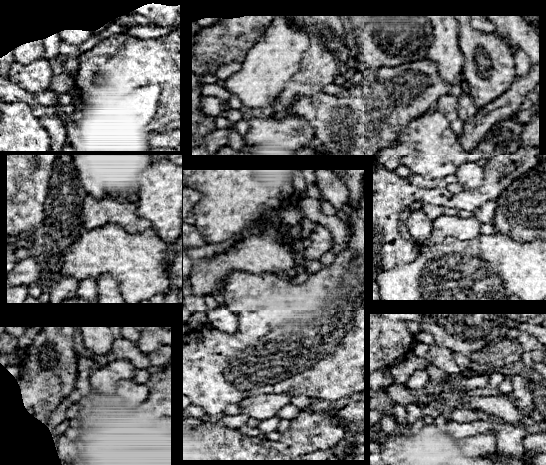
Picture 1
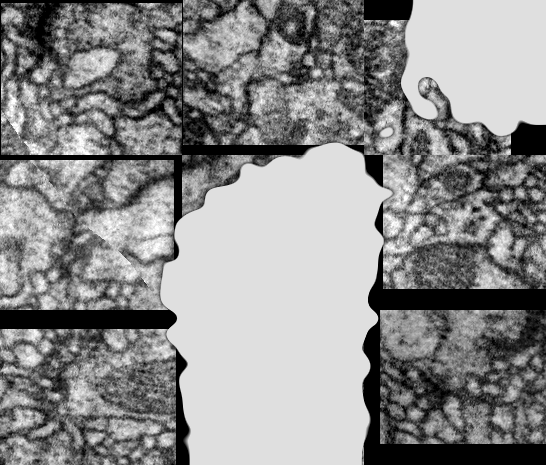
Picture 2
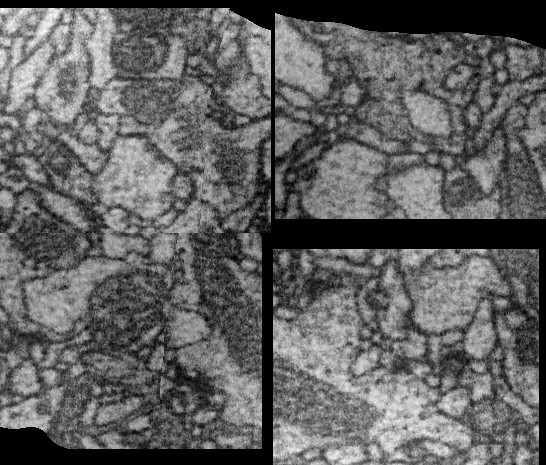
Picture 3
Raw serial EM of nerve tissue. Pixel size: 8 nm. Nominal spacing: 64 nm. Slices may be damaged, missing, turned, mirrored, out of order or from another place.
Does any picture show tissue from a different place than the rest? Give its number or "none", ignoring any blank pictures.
none

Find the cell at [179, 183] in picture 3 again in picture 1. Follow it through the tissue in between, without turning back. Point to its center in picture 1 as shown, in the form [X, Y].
[390, 155]

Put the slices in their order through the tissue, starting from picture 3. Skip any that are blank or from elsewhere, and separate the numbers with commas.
3, 1, 2

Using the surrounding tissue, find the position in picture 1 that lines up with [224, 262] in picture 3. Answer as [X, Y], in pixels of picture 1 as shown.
[349, 253]

